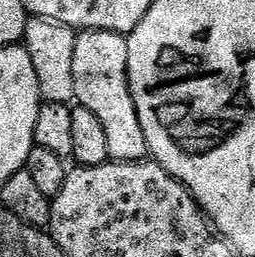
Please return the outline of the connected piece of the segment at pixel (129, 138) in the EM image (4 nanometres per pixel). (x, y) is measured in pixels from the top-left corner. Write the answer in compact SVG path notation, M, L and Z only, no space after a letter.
M105 30L77 33L74 44L74 99L102 123L111 161L142 162L149 157L146 136L142 133L142 123L138 121L138 108L134 108L134 96L128 83L128 39L125 35Z

